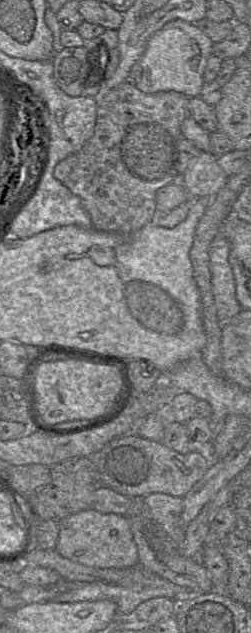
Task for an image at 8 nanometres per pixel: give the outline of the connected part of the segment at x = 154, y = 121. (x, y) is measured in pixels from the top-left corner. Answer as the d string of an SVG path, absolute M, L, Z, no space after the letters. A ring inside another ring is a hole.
M106 29L98 37L84 40L83 46L88 50L89 75L82 83L81 96L93 97L97 102L94 133L79 151L55 166L54 177L79 197L89 214L94 230L127 236L140 230L156 217L156 192L173 181L181 181L181 176L178 176L177 143L182 137L181 124L190 116L189 98L176 91L147 94L129 80L107 93L101 93L102 81L111 77L119 64L116 35L111 30L113 29ZM96 47L100 48L100 60L99 64L95 65L93 48Z

